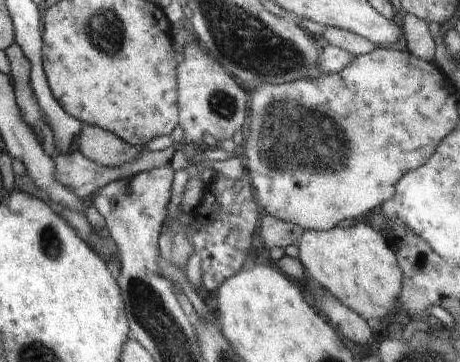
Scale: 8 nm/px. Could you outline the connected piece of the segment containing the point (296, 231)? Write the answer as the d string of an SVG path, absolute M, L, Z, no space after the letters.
M262 213L260 221L260 232L263 241L269 247L287 247L287 245L298 245L304 229L297 224L277 219L267 213Z

